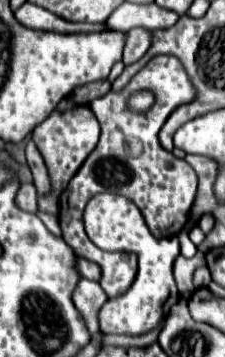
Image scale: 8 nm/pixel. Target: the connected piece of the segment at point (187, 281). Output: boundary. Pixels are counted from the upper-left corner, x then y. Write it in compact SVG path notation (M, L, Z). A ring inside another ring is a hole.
M197 251L197 255L193 259L185 259L183 255L179 255L175 259L173 273L175 273L175 281L177 281L177 287L179 287L179 293L183 297L189 297L195 291L195 287L193 287L193 273L198 267L205 265L205 254L201 251Z

